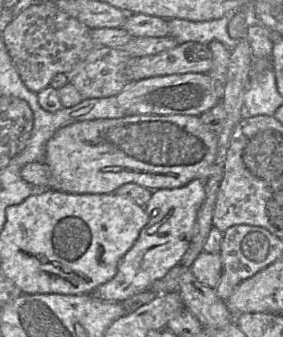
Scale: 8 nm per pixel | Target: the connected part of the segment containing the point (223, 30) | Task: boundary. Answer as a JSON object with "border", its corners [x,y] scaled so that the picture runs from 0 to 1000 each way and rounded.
{"border":[[[809,50],[739,62],[594,56],[594,107],[618,113],[633,134],[671,122],[735,134],[749,119],[767,119],[820,154],[841,119],[816,113],[806,101],[809,56]]]}

